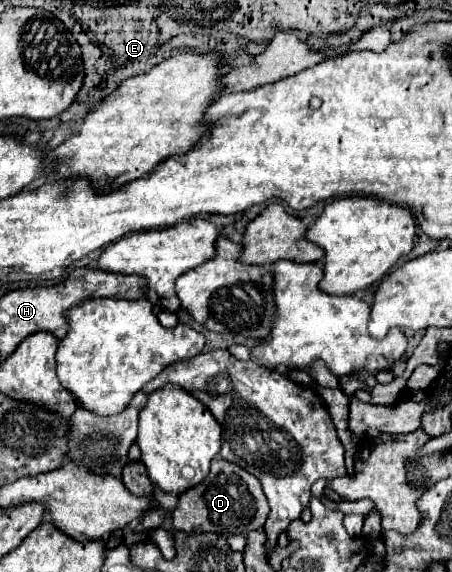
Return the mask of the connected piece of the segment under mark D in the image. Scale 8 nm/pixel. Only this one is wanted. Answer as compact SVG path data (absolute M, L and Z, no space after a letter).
M213 459L207 479L179 495L179 503L173 509L173 531L191 533L217 533L217 535L247 535L261 529L267 521L269 505L261 491L259 479L247 473L243 467Z

